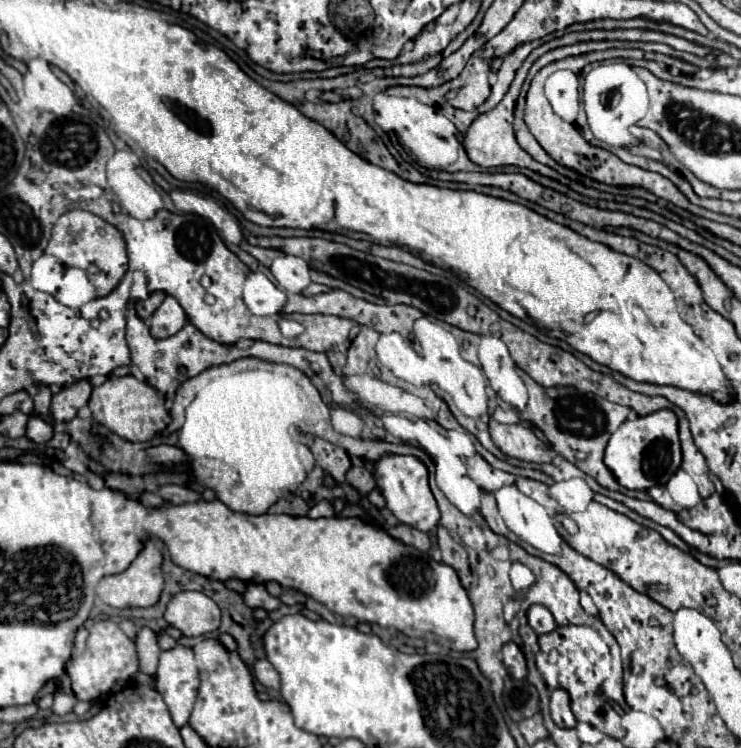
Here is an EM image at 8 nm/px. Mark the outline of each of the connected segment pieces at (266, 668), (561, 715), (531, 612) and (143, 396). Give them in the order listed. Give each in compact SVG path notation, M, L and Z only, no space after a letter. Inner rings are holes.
M257 660L255 664L255 676L261 684L265 684L267 688L273 688L273 690L279 690L281 686L281 678L279 678L279 672L271 666L269 660Z
M557 688L551 694L551 718L561 728L575 728L575 724L577 724L573 712L571 712L571 696L563 688Z
M533 604L529 610L527 610L527 620L529 620L529 626L537 632L537 634L547 634L551 630L557 628L555 624L555 618L551 616L551 612L541 606L541 604Z
M131 374L123 378L109 378L105 384L93 388L89 408L99 424L107 426L109 430L117 432L121 438L131 442L151 440L155 434L163 432L171 422L171 416L165 410L163 398L157 394L157 390L151 384L139 382Z

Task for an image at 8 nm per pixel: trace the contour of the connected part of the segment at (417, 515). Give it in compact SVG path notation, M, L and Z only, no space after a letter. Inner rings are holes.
M385 456L375 464L375 478L381 494L385 496L387 508L397 516L399 522L409 524L421 532L429 532L439 522L439 508L429 490L427 468L415 456Z

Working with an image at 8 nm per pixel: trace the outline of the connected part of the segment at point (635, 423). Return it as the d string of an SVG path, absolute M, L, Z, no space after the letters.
M657 410L637 420L625 420L609 438L605 448L605 466L613 472L617 482L629 490L649 490L655 484L663 484L669 462L661 460L657 452L677 452L677 468L681 464L681 444L677 436L677 416L671 410Z

